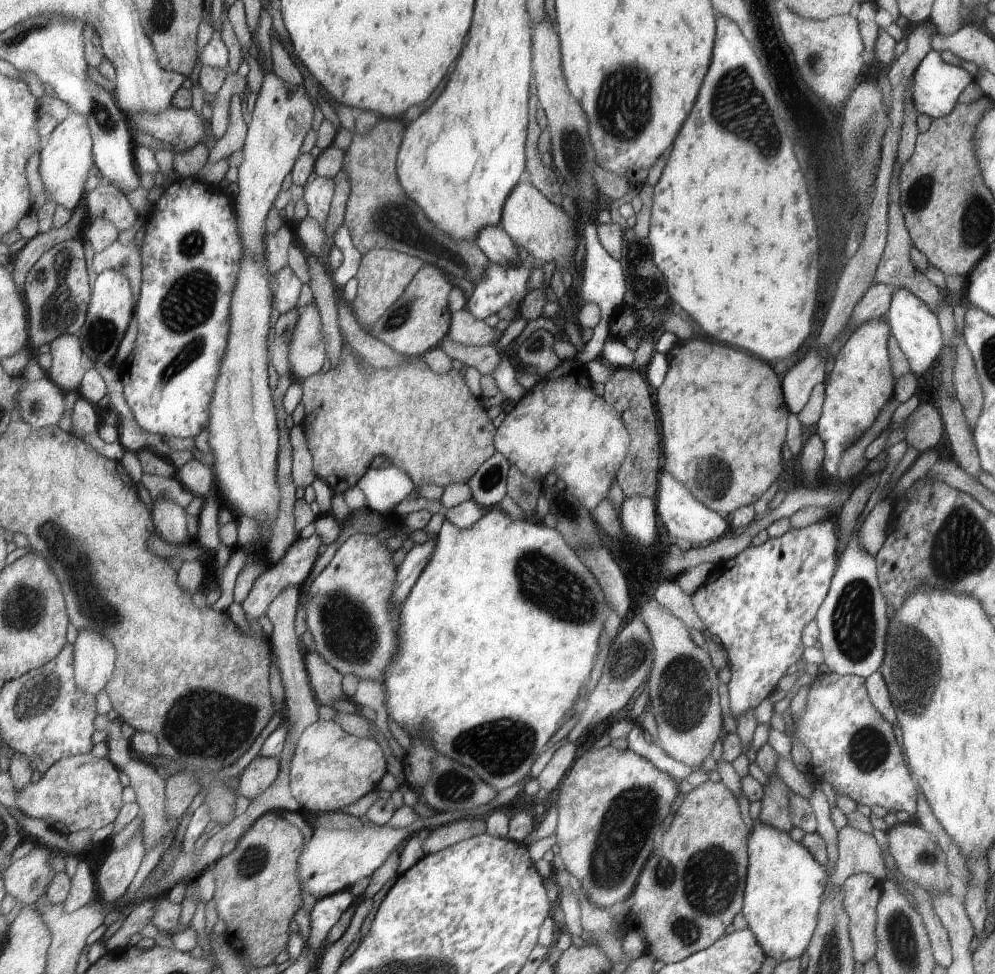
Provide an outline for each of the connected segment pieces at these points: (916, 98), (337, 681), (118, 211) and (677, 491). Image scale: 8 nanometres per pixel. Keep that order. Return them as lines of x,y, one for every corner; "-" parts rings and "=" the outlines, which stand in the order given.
931,49
918,62
912,74
912,93
910,94
912,105
917,114
927,114
929,118
936,119
951,112
957,104
959,93
975,80
972,74
957,65
945,63
940,52
=
316,650
306,656
310,681
320,704
327,705
335,700
345,700
343,692
343,673
324,659
=
103,180
100,184
86,193
87,212
91,218
105,217
117,225
119,230
127,230
137,223
140,216
131,206
126,194
115,185
=
660,471
658,475
658,490
655,494
654,505
656,506
656,515
663,522
672,538
682,538
690,544
701,544
701,542
714,541
723,536
727,530
729,522
722,515
709,510
702,502
683,486
676,478
673,478
667,471

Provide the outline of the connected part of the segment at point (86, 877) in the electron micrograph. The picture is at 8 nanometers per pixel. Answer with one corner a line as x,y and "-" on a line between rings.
81,859
71,882
70,895
63,904
66,913
72,913
83,908
93,900
93,896
98,894
95,890
95,887
97,888
97,880
93,877
89,864

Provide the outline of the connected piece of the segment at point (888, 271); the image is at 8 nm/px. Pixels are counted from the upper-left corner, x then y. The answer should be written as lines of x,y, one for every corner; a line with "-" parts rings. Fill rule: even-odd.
894,159
892,166
892,175
888,186
888,205
887,205
887,222
888,231
886,234
886,243
882,250
879,262
875,267
875,272
872,278
873,284
883,283
884,285
894,285
898,288
907,289
914,295
918,296
930,309
935,313
938,305
942,302
941,295
935,284
931,283
923,272
917,270
912,265
910,259
910,248
912,242
909,235
909,229
905,226
903,213
899,206
899,189
898,189
898,172
901,168
900,164

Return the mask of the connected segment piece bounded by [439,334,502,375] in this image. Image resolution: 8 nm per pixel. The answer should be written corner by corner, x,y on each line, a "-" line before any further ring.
447,334
440,340
439,348
453,360
476,368
479,374
492,374
492,370
501,360
500,348
483,345
478,347
465,346
453,342

